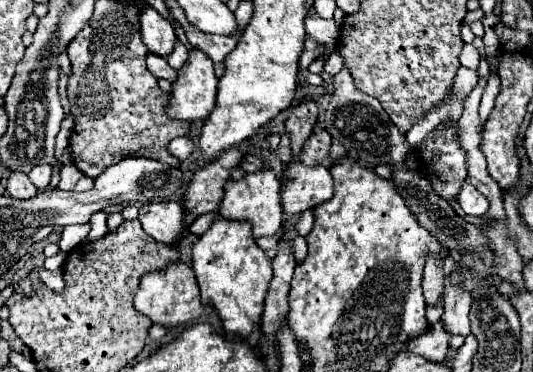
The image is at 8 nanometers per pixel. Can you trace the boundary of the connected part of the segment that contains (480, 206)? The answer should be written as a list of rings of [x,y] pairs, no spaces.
[[[465,183],[463,185],[463,191],[459,193],[459,205],[461,205],[461,209],[467,213],[467,215],[473,215],[473,217],[481,217],[481,215],[485,215],[487,213],[487,207],[489,207],[489,203],[487,203],[487,199],[483,199],[483,193],[481,191],[477,191],[473,185],[469,185],[469,183]]]

